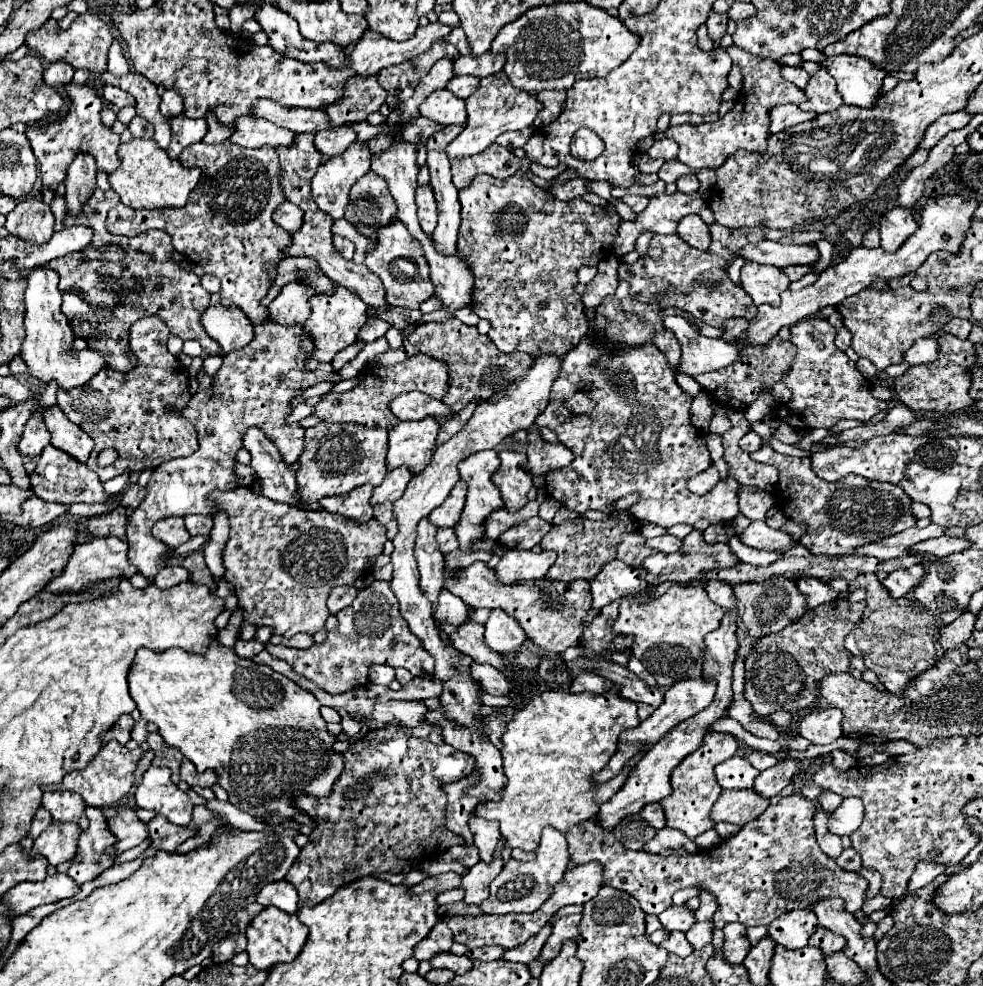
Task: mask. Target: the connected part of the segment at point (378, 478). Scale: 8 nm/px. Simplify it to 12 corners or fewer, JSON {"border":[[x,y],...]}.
{"border":[[307,429],[303,503],[387,475],[387,429]]}

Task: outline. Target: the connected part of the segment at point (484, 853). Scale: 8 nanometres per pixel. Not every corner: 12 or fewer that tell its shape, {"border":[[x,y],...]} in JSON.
{"border":[[471,815],[469,829],[481,861],[489,863],[499,843],[499,823]]}

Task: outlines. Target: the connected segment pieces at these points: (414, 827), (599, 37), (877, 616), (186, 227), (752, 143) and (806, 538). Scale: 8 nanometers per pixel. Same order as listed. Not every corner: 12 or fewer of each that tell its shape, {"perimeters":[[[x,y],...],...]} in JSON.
{"perimeters":[[[429,723],[345,751],[285,875],[315,907],[365,875],[433,861],[443,785],[475,759]],[[581,1],[529,9],[491,51],[523,91],[605,77],[639,37]],[[857,575],[867,607],[845,647],[883,687],[941,659],[941,619]],[[193,143],[185,207],[119,203],[107,231],[167,231],[263,323],[291,235],[275,149]],[[729,47],[743,73],[733,111],[667,129],[679,161],[719,169],[733,151],[765,151],[769,111],[807,101],[777,61]],[[767,439],[751,459],[781,471],[775,499],[807,525],[813,555],[915,525],[893,483],[849,475],[827,483],[811,459],[781,455]]]}

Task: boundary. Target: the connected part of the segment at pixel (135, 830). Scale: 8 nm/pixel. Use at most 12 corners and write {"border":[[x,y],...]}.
{"border":[[133,809],[109,819],[117,837],[111,853],[123,853],[147,839],[147,823]]}

